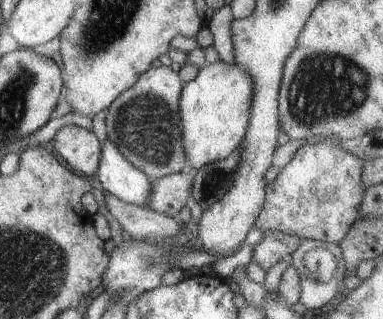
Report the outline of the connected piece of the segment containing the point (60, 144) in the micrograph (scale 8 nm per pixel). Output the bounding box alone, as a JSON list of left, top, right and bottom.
[52,124,102,178]

